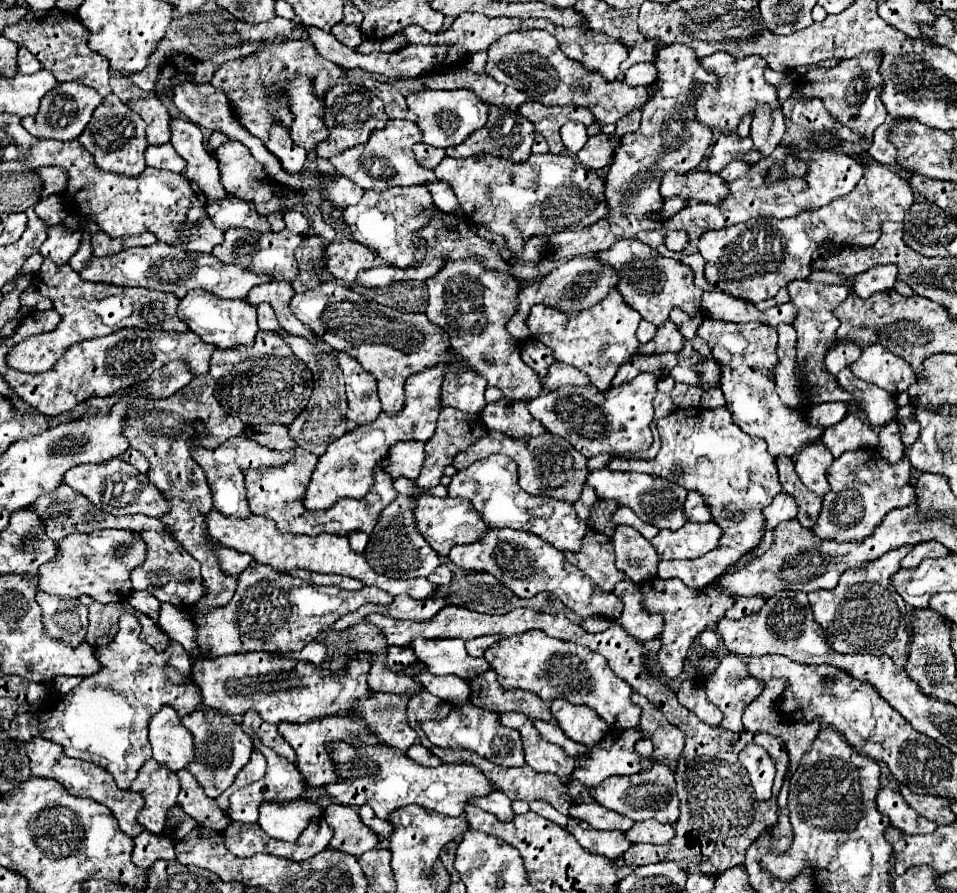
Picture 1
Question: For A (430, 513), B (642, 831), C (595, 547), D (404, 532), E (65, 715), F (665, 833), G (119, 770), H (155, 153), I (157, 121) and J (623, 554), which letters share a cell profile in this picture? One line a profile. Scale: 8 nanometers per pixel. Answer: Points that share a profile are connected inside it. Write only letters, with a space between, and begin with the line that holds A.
A
B F
C
D
E G
H
I
J

